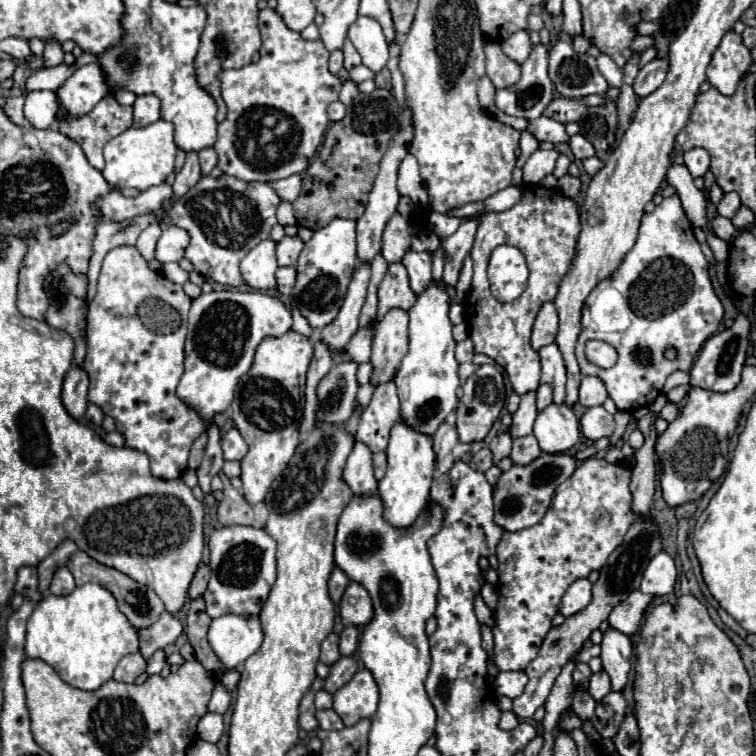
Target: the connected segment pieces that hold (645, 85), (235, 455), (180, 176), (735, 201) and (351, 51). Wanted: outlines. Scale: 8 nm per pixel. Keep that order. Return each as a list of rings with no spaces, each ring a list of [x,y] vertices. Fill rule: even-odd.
[[[653,59],[651,63],[643,65],[633,81],[633,91],[639,97],[647,97],[649,93],[653,93],[665,79],[667,75],[667,61],[665,59]]]
[[[233,427],[229,429],[223,439],[221,439],[221,447],[223,447],[223,459],[225,461],[241,461],[247,455],[247,443],[241,437],[241,433]]]
[[[189,153],[187,159],[185,159],[183,169],[175,177],[175,183],[173,183],[173,199],[179,201],[191,187],[195,187],[195,183],[199,179],[201,179],[201,171],[199,171],[197,153]]]
[[[725,193],[719,207],[717,207],[717,213],[727,217],[727,219],[733,219],[733,215],[737,213],[737,209],[741,207],[741,199],[737,193]]]
[[[347,39],[343,45],[343,53],[345,53],[345,69],[349,71],[355,65],[361,65],[361,55],[357,53],[357,49],[351,45],[351,41]]]

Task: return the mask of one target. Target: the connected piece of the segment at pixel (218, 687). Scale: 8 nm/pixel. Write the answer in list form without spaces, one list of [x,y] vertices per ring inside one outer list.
[[[215,683],[213,697],[209,701],[209,711],[227,711],[231,705],[231,693],[223,687],[223,683]]]

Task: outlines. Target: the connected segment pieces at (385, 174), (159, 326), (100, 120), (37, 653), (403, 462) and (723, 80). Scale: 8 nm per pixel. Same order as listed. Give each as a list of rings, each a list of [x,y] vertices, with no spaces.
[[[405,109],[403,115],[401,115],[401,123],[403,123],[403,131],[397,131],[393,141],[391,141],[391,147],[389,151],[385,153],[383,161],[381,161],[381,169],[377,173],[377,179],[375,179],[375,185],[369,193],[369,203],[367,203],[367,209],[363,213],[363,217],[357,219],[357,259],[361,263],[369,263],[377,253],[381,253],[381,235],[383,235],[383,229],[387,225],[387,221],[391,219],[391,215],[397,213],[397,203],[399,203],[399,191],[397,191],[397,167],[401,163],[401,159],[407,155],[407,149],[409,149],[409,143],[413,139],[413,131],[411,131],[411,115],[409,111]]]
[[[119,245],[115,249],[111,249],[101,265],[101,273],[99,273],[99,281],[97,281],[97,293],[93,297],[93,301],[89,303],[89,313],[87,313],[87,357],[83,363],[85,373],[89,375],[89,403],[97,405],[105,415],[115,419],[117,431],[123,435],[125,439],[125,447],[129,449],[137,449],[147,453],[149,463],[151,463],[151,473],[159,479],[179,479],[185,471],[187,471],[187,457],[189,457],[189,449],[193,445],[193,441],[205,433],[205,423],[199,419],[199,415],[187,407],[175,393],[175,387],[183,375],[183,343],[185,343],[185,335],[187,335],[187,311],[191,307],[191,297],[185,295],[183,287],[169,281],[163,273],[153,271],[147,261],[141,257],[141,253],[137,251],[137,247],[131,245]]]
[[[107,95],[107,117],[105,117],[105,103],[103,99],[83,117],[61,117],[59,119],[59,131],[73,141],[77,141],[87,157],[87,161],[95,169],[103,169],[103,145],[113,139],[115,135],[123,133],[127,127],[131,127],[133,121],[133,111],[129,107],[119,107],[125,109],[117,113],[119,103]]]
[[[97,583],[77,587],[71,595],[63,597],[47,595],[27,619],[25,657],[49,663],[65,683],[77,689],[99,689],[113,677],[117,663],[137,649],[137,631],[117,609],[115,597]]]
[[[401,419],[391,429],[391,439],[387,446],[387,473],[379,481],[379,497],[383,503],[383,517],[393,527],[409,527],[429,503],[429,487],[435,469],[433,441],[429,435],[417,433]]]
[[[729,31],[721,39],[707,67],[707,83],[711,83],[711,87],[715,87],[723,95],[733,95],[737,89],[737,83],[747,73],[751,63],[753,63],[751,51],[743,47],[741,35],[737,35],[735,31]]]

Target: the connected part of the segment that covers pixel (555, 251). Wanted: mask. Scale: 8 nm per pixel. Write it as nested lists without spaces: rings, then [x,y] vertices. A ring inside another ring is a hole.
[[[527,187],[523,191],[523,199],[511,207],[509,211],[503,213],[485,213],[479,219],[479,227],[477,227],[477,235],[475,235],[475,245],[471,249],[471,257],[473,257],[473,285],[471,285],[471,293],[467,297],[467,327],[469,327],[469,337],[475,343],[475,353],[483,353],[489,355],[491,359],[495,359],[509,375],[509,381],[515,389],[515,393],[525,395],[527,391],[537,391],[539,387],[539,355],[537,351],[529,345],[529,337],[531,337],[531,327],[535,321],[535,315],[539,311],[539,307],[545,301],[553,301],[559,285],[565,277],[565,273],[571,269],[571,259],[575,255],[575,245],[577,245],[577,237],[581,231],[581,223],[579,223],[579,213],[577,213],[577,205],[573,199],[563,197],[559,191],[553,189],[545,189],[545,187]],[[501,245],[513,245],[517,247],[525,259],[527,259],[527,267],[529,267],[529,285],[523,291],[523,295],[511,303],[499,303],[487,285],[487,259],[491,255],[491,251]]]

